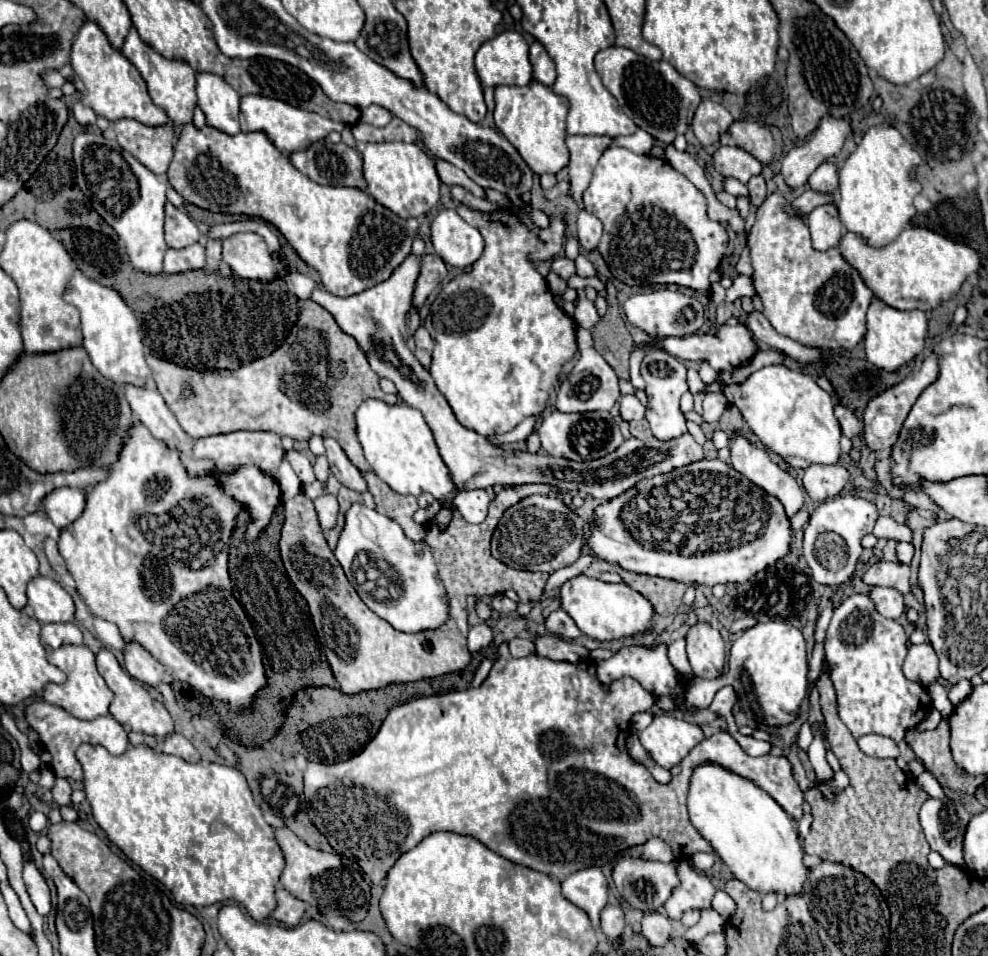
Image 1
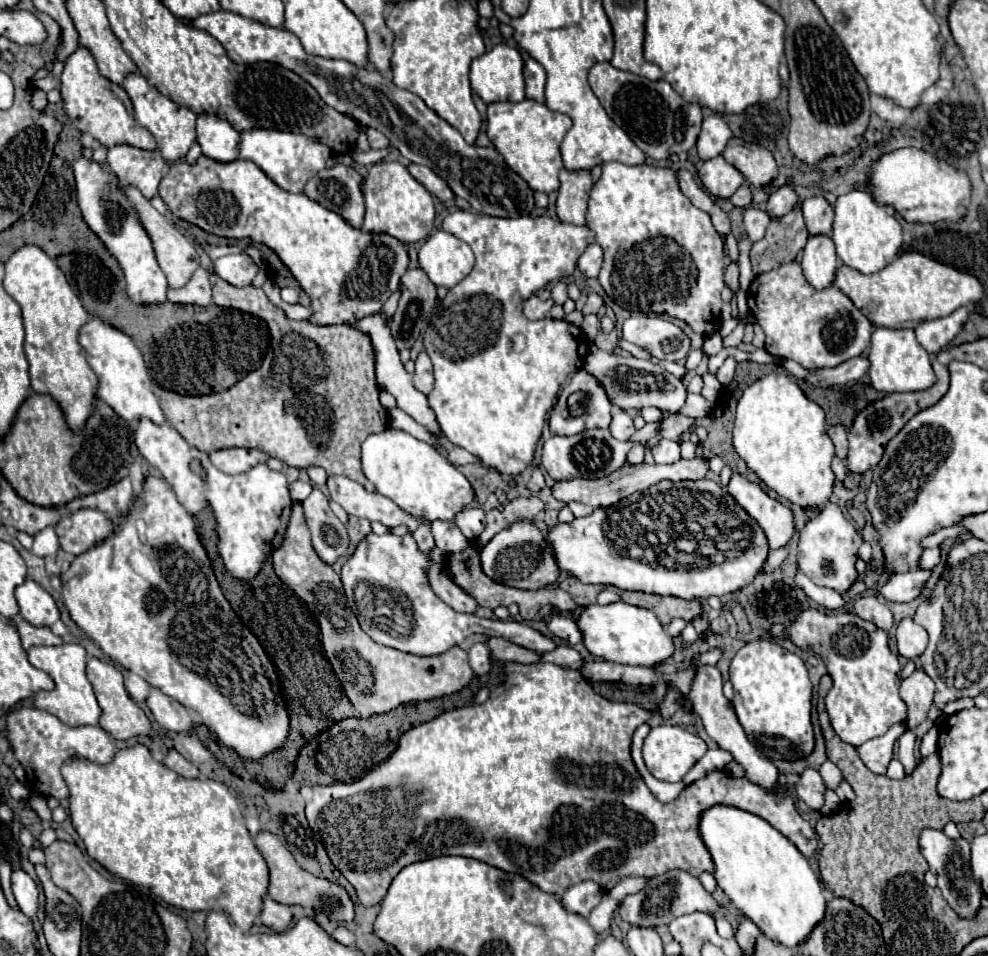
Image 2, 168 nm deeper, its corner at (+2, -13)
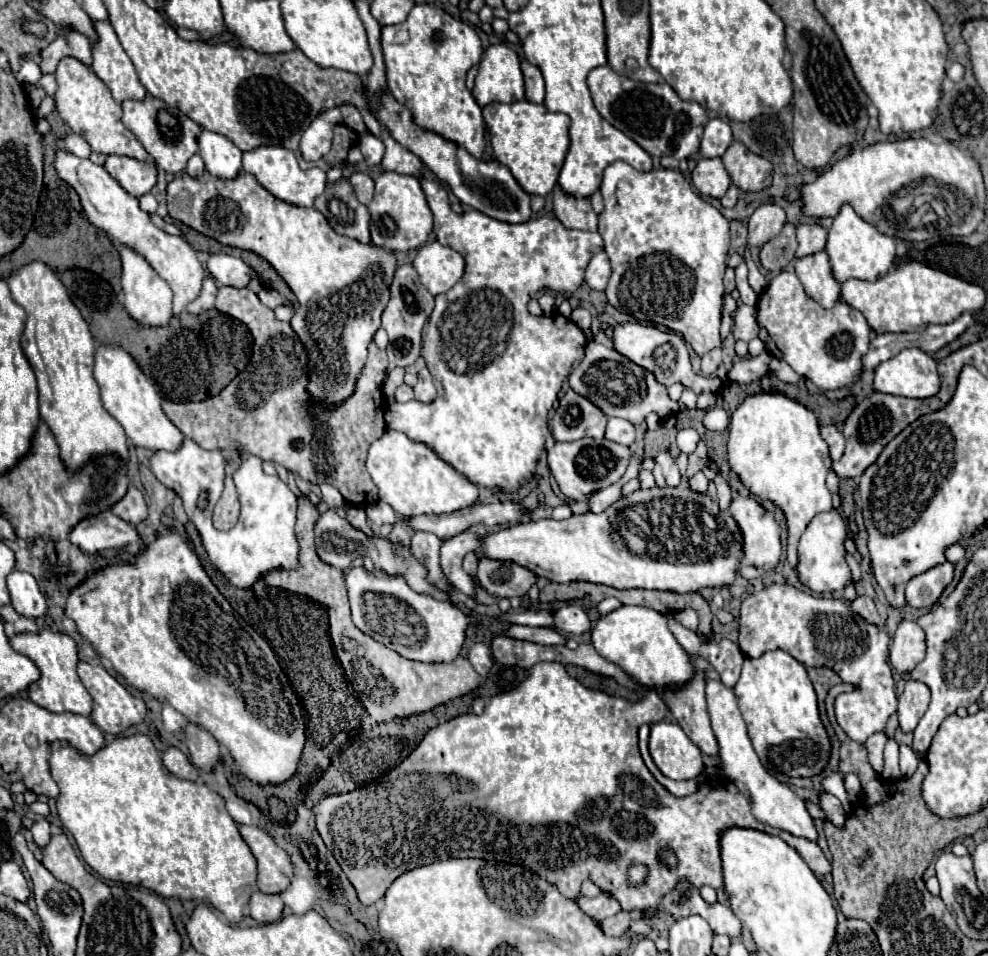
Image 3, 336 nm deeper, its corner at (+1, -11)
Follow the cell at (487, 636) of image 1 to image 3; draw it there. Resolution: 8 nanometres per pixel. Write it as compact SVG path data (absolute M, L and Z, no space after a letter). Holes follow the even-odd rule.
M476 643L476 645L470 649L468 659L470 659L472 667L476 669L476 673L482 675L482 677L488 675L490 667L492 667L492 663L494 663L492 653L490 653L490 647L488 647L486 643Z

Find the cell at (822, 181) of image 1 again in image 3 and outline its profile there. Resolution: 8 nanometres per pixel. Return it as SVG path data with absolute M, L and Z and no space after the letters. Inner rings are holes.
M800 223L798 225L798 251L796 257L812 255L816 251L822 251L826 245L828 231L820 223Z

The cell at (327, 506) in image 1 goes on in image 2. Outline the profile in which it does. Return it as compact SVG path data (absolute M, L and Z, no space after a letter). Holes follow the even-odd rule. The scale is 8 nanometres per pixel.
M313 487L313 493L303 501L303 509L311 529L313 549L327 565L333 565L349 547L345 525L333 515L329 501L319 487Z

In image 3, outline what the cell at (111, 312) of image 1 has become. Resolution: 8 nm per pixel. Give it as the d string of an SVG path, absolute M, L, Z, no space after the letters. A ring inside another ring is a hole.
M98 345L94 353L94 377L100 385L102 403L116 417L116 421L124 427L126 437L132 439L134 445L146 447L150 451L172 451L180 447L180 441L184 439L182 431L164 415L160 407L160 395L156 393L156 387L148 381L136 359L126 353L122 347L116 345Z

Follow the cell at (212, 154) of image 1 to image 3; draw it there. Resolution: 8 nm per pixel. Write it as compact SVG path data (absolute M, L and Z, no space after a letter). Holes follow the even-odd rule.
M204 171L200 177L190 177L188 173L176 175L168 183L166 205L172 219L182 221L184 225L216 239L218 243L258 253L282 275L300 303L290 325L304 341L304 347L310 355L312 373L308 391L316 401L328 405L334 405L336 401L348 397L348 393L352 393L354 389L356 373L360 373L360 365L364 365L366 361L366 347L380 327L382 313L390 299L390 285L396 273L394 251L338 235L318 209L298 207L274 197L258 183L254 175L246 171L240 171L234 179L220 179L208 171Z

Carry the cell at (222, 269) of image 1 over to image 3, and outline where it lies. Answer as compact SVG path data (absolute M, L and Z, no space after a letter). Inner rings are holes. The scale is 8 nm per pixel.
M220 287L216 309L248 325L254 335L252 357L256 357L256 373L240 373L226 389L206 401L174 403L166 399L162 401L166 417L202 449L240 449L260 459L280 463L288 471L316 485L326 481L356 507L374 503L378 499L378 489L372 483L364 461L368 445L386 431L386 399L382 391L388 367L386 351L372 341L368 345L368 359L356 379L354 393L338 405L326 405L314 401L308 391L310 357L306 347L290 323L278 321L274 311L266 307L252 289Z

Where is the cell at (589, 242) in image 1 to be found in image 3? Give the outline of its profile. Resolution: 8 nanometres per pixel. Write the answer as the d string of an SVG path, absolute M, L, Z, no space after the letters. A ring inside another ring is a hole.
M600 251L590 259L584 281L596 291L604 291L608 277L610 277L610 261L608 261L608 255L604 251Z

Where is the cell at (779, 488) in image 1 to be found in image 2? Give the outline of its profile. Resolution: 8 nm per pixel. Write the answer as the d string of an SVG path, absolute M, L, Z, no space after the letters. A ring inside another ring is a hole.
M733 475L727 493L763 527L769 549L781 549L793 537L793 513L789 507L771 499L759 483L751 483L747 477Z

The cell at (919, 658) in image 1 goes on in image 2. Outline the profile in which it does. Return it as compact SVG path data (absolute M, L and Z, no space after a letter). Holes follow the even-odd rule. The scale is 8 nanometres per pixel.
M917 669L911 677L903 679L899 697L907 705L907 719L905 719L907 729L915 729L927 717L933 705L933 693L935 693L935 683L921 669Z

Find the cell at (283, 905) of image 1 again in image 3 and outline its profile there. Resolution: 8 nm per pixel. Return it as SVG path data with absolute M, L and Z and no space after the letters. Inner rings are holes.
M260 891L252 893L250 915L258 923L278 921L282 917L282 911L284 911L284 903L282 903L280 895L266 895L266 893L260 893Z

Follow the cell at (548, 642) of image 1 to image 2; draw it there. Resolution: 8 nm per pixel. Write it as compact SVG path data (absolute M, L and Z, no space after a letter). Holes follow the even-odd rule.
M369 533L359 543L353 557L349 557L349 561L341 569L341 581L347 595L347 603L353 609L361 629L375 643L419 657L441 655L473 633L483 633L485 637L503 637L515 645L527 647L537 653L549 653L557 647L553 639L541 635L529 625L511 619L481 619L477 615L457 613L449 605L445 605L431 591L429 581L425 577L425 569L431 563L443 559L445 553L439 551L439 547L435 547L429 555L421 553L409 533L403 537L397 537L393 533Z

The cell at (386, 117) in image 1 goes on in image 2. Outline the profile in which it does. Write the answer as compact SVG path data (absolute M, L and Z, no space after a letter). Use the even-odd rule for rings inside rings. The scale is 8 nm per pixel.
M367 129L367 137L369 137L371 149L385 149L385 147L389 147L389 139L383 133L375 131L375 129Z

